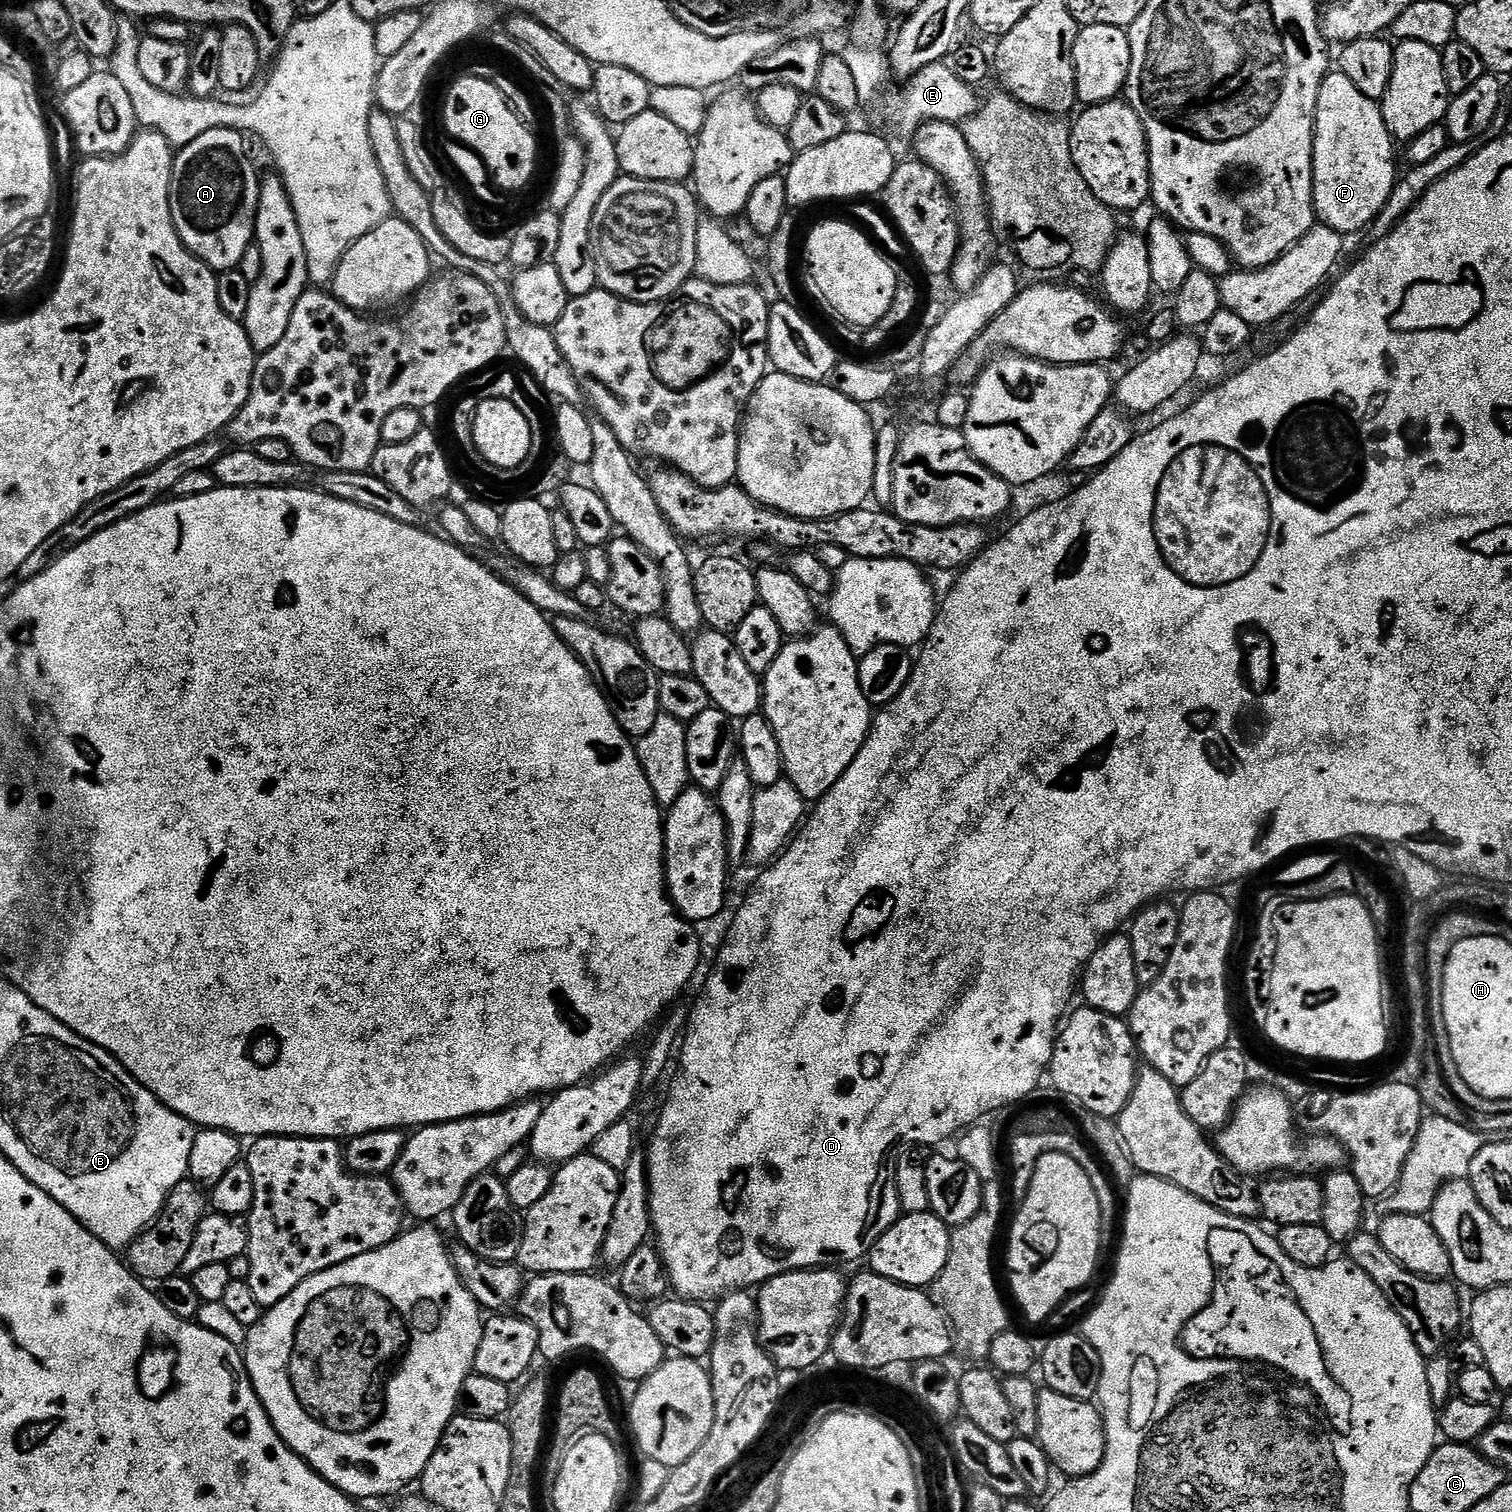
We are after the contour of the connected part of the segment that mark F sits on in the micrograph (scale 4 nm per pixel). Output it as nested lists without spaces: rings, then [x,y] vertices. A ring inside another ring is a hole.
[[[1329,71],[1318,90],[1316,137],[1312,151],[1312,189],[1319,223],[1341,234],[1360,232],[1363,228],[1365,231],[1371,225],[1386,206],[1398,179],[1396,152],[1392,147],[1394,141],[1382,118],[1380,104],[1366,98],[1366,94],[1362,94],[1362,90],[1358,90],[1344,72]]]

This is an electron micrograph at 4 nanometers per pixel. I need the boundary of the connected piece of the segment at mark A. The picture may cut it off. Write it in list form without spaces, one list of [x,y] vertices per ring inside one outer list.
[[[229,128],[206,130],[202,138],[190,142],[190,146],[179,149],[172,161],[170,182],[170,210],[174,226],[186,247],[204,264],[217,273],[239,269],[243,255],[256,239],[256,215],[260,209],[261,173],[256,173],[248,152],[244,149],[245,137]]]

